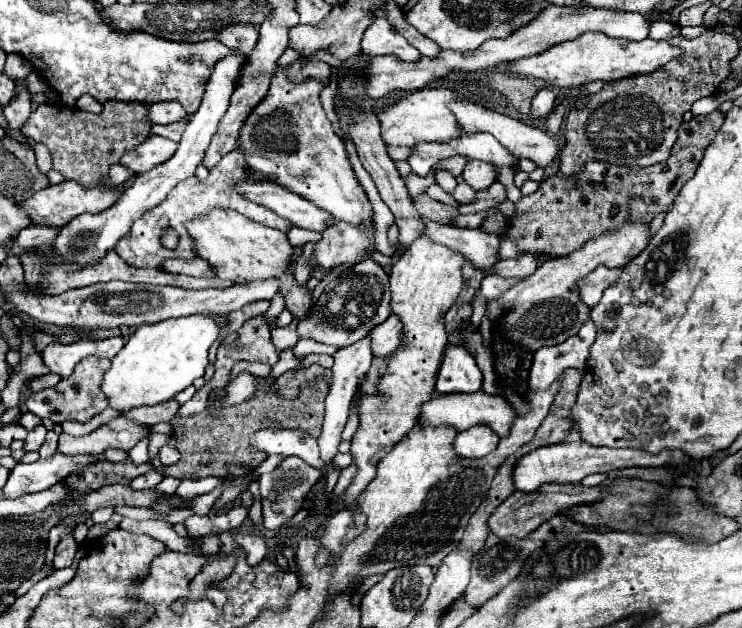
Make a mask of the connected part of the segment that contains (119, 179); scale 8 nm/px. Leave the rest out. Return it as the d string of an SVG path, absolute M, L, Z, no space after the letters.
M117 163L110 167L109 178L111 184L114 186L121 185L125 180L136 176L137 174L128 168L125 168L121 164Z

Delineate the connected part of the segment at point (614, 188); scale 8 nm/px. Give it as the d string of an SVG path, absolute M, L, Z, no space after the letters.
M715 110L707 116L695 116L691 122L683 122L671 156L661 164L631 170L605 162L589 162L585 164L585 170L577 182L565 182L561 176L547 178L541 182L537 192L523 196L515 204L515 212L505 228L505 236L523 252L567 256L581 248L589 238L621 226L621 222L629 218L629 196L639 196L643 202L647 202L651 224L657 214L671 210L675 196L679 194L681 186L695 174L703 152L713 142L717 130L723 124L723 118L725 114Z

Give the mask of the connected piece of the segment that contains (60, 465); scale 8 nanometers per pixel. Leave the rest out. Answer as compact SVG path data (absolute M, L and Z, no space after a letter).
M53 454L51 458L41 458L33 464L23 464L19 462L15 470L9 474L7 484L3 486L5 498L19 498L23 494L31 492L41 492L61 480L67 478L67 474L79 472L81 468L107 460L105 454L99 456L63 456L63 454Z

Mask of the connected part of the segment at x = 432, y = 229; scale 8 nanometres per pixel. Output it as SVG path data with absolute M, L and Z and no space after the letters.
M431 220L425 222L425 236L433 242L439 242L443 246L449 246L451 250L461 252L465 258L469 258L481 272L493 274L493 266L497 262L499 254L499 236L485 232L481 228L455 228L455 226L443 226Z

